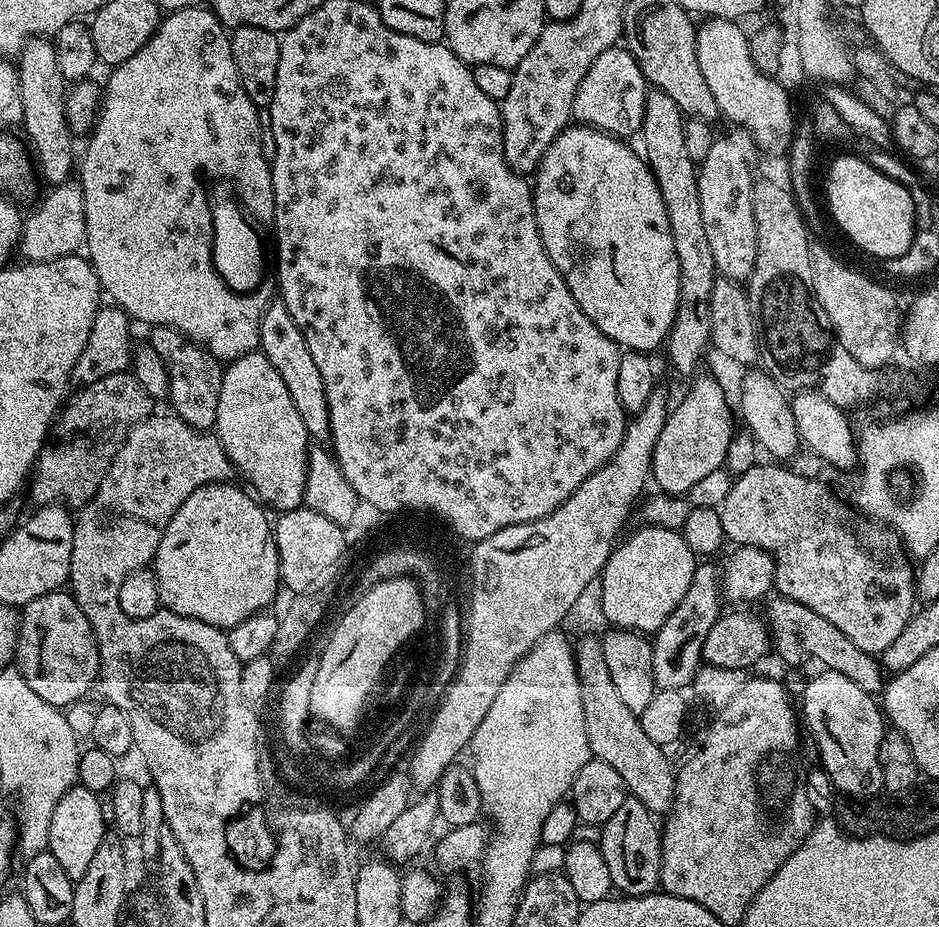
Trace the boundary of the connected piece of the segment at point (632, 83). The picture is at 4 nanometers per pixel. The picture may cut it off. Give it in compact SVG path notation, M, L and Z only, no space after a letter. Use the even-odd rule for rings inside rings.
M627 47L602 50L602 54L594 58L590 70L586 70L586 78L582 78L578 94L574 94L572 120L577 125L597 128L599 132L609 132L612 136L635 137L644 121L649 91L649 82L642 74L634 54Z

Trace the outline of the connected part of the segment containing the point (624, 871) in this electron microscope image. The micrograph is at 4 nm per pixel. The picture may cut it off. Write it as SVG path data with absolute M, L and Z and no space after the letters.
M628 794L625 795L622 806L618 806L618 810L602 829L598 845L605 856L613 889L625 896L644 896L648 892L657 891L662 866L662 828L654 813L639 798Z

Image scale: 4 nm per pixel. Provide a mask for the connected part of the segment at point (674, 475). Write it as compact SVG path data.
M699 376L691 381L693 384L681 398L680 405L669 411L662 434L658 434L658 446L654 446L651 479L654 484L656 480L661 493L670 496L687 494L695 484L702 482L702 478L706 478L706 474L724 468L724 459L734 435L734 412L728 409L723 386L712 376Z

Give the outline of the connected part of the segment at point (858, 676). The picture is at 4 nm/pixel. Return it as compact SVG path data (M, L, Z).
M779 594L773 595L767 604L768 609L762 612L762 616L767 623L768 634L772 638L772 648L786 663L800 664L804 656L809 656L810 659L820 663L821 669L850 678L850 682L862 686L862 690L873 694L883 693L886 673L881 661L873 653L858 650L858 646L854 646L854 642L850 642L850 638L846 638L846 634L842 634L838 626L826 622L822 614L814 614L810 606L802 606L802 602L794 602Z

